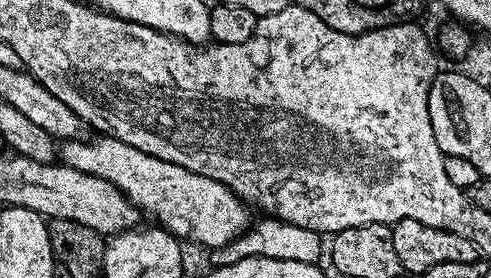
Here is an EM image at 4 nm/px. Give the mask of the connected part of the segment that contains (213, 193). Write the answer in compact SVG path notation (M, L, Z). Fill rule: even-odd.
M109 134L94 139L98 140L91 144L86 138L65 141L60 148L61 163L112 182L133 202L135 208L145 215L147 212L155 216L158 219L155 221L178 240L203 244L206 250L222 248L242 235L251 223L247 205L220 182L204 174L184 170L184 166L164 162L164 158L152 158L152 154L144 154L144 150L136 150L136 146L128 146Z

